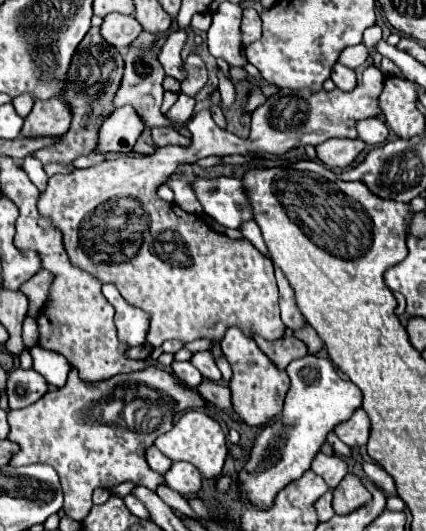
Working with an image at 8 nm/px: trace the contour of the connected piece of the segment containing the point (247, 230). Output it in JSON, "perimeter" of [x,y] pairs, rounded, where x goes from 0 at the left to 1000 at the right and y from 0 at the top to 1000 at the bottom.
{"perimeter":[[[582,418],[582,422],[573,422],[563,437],[568,437],[568,444],[573,444],[582,456],[592,456],[592,463],[601,463],[601,467],[610,471],[610,478],[629,482],[624,460],[620,460],[620,452],[615,452],[615,441],[610,441],[610,429],[606,429],[601,418]]]}

